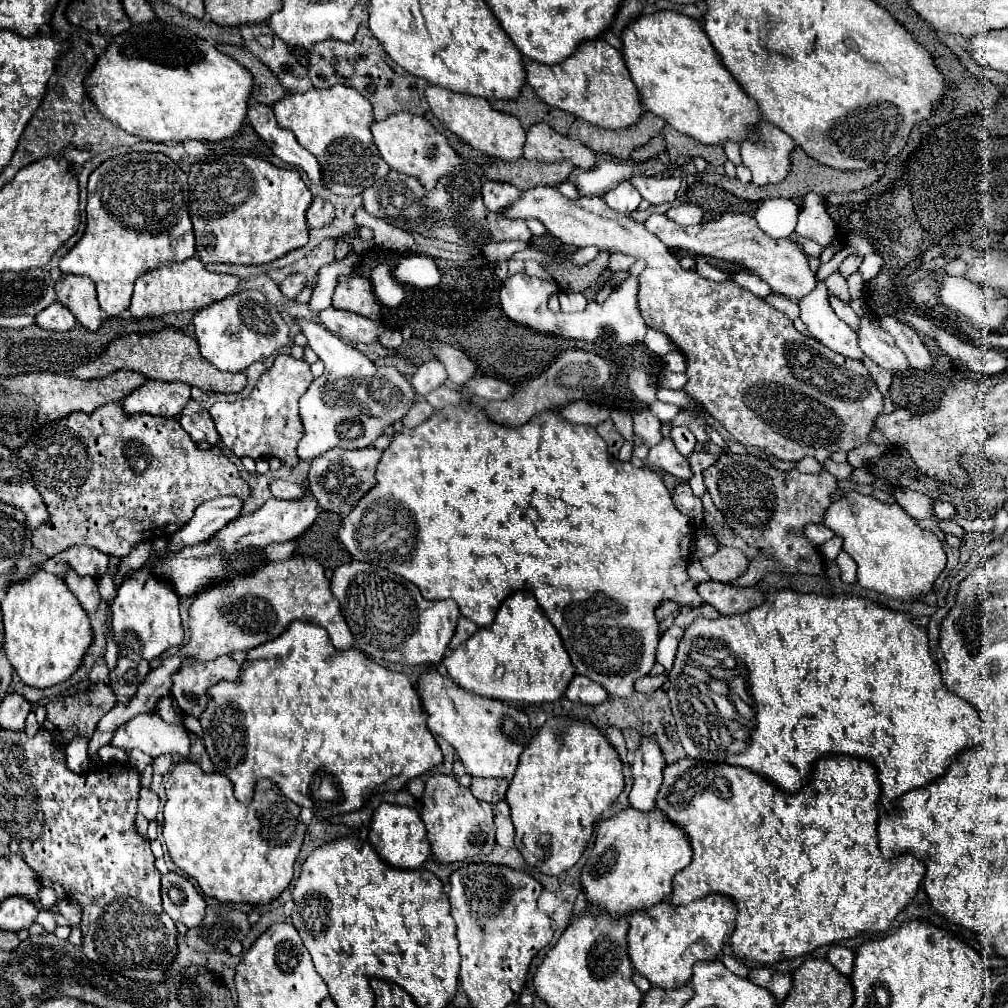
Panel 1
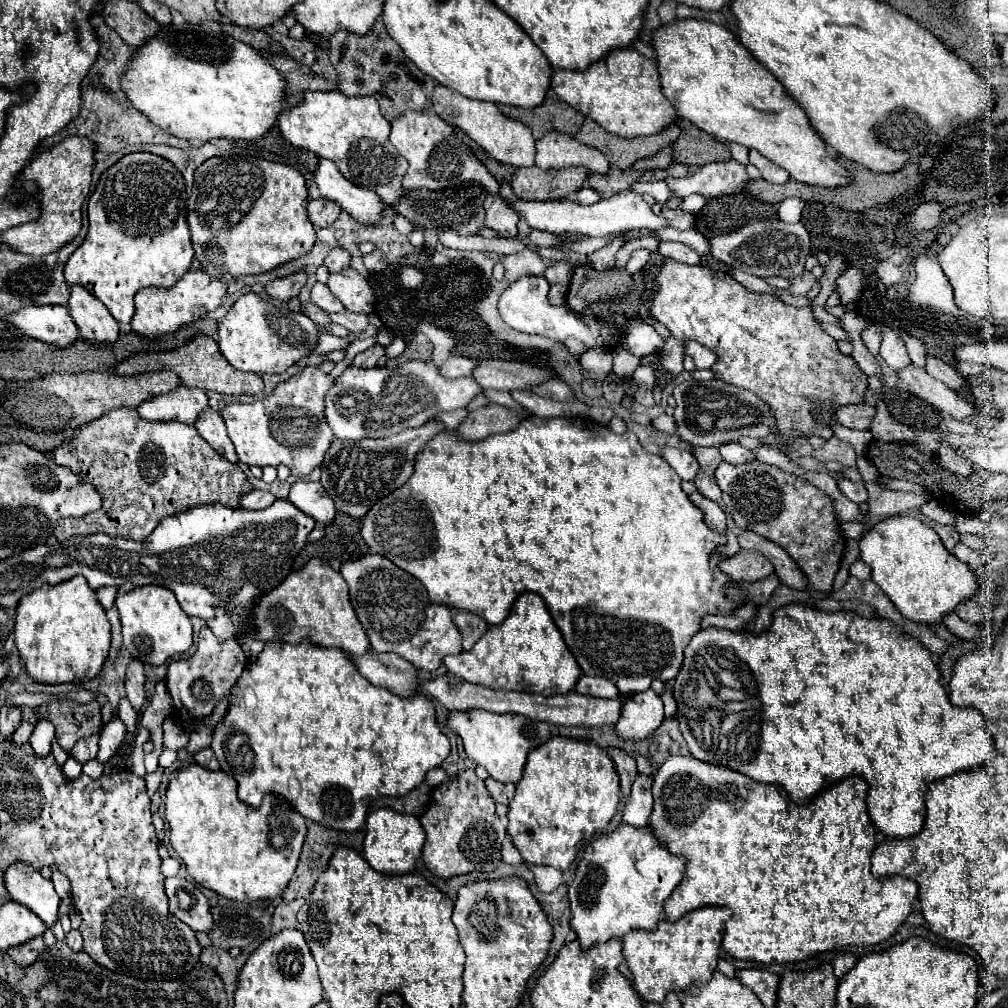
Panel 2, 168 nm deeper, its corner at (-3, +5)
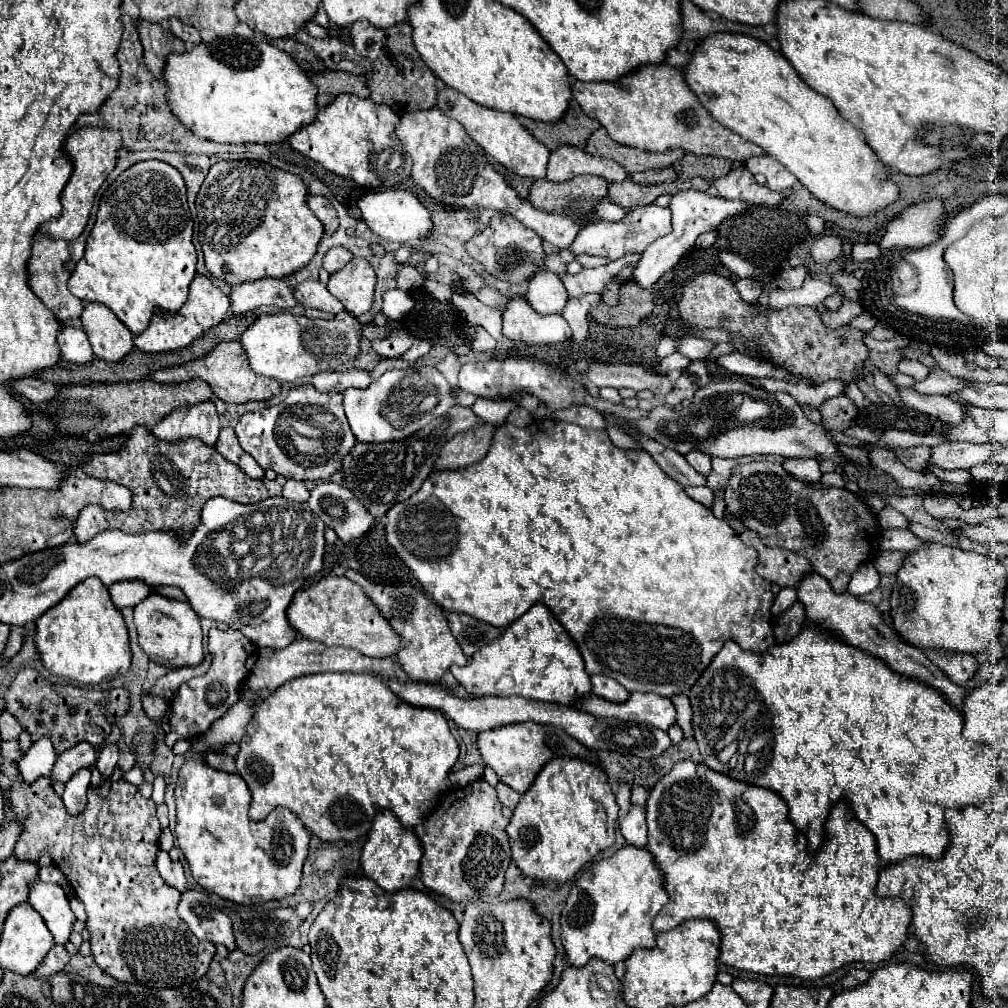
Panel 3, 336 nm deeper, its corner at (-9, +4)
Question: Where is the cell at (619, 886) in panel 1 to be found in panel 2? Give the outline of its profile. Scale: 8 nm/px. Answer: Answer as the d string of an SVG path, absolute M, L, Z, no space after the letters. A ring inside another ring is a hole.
M620 823L614 831L592 841L576 869L576 879L568 889L572 909L572 929L584 949L612 937L622 939L634 929L656 929L664 917L664 901L680 885L686 859L668 853L668 847L654 835L650 825L632 827Z

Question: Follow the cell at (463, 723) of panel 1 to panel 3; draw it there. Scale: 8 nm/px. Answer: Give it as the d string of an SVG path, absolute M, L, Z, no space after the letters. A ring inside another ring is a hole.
M524 722L524 724L514 724L514 726L504 726L498 730L482 732L478 734L478 748L482 752L484 762L498 774L500 782L508 784L520 794L524 794L532 786L542 766L552 758L568 756L568 758L580 758L580 760L592 762L596 766L600 764L598 754L594 750L580 744L576 738L568 736L564 730L560 730L560 742L558 742L558 728L546 726L546 724L534 724L534 722Z

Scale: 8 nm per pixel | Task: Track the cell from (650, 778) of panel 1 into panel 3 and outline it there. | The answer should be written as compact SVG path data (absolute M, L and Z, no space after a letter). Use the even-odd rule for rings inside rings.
M632 806L626 816L618 818L620 834L628 846L646 848L646 812L640 806Z

